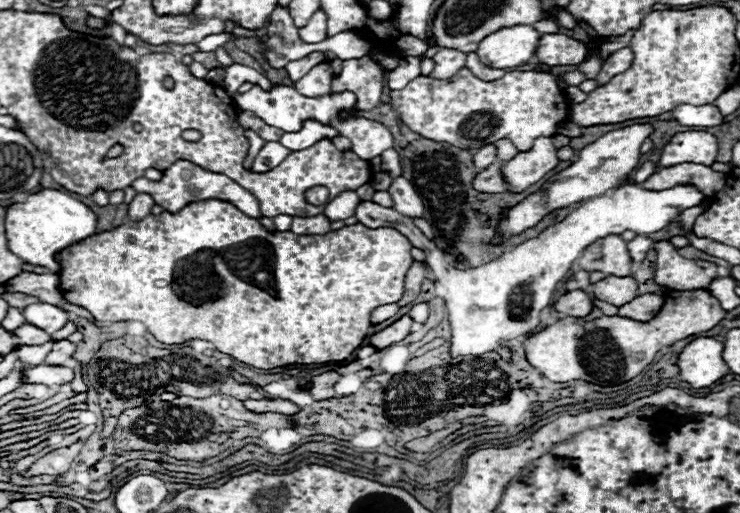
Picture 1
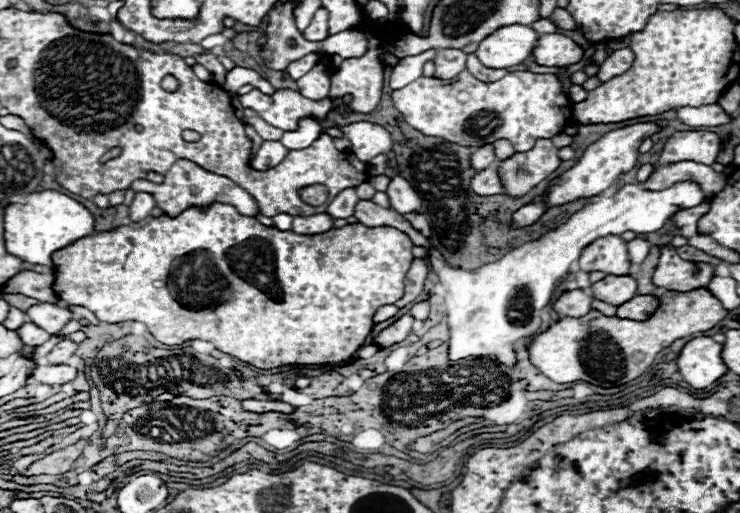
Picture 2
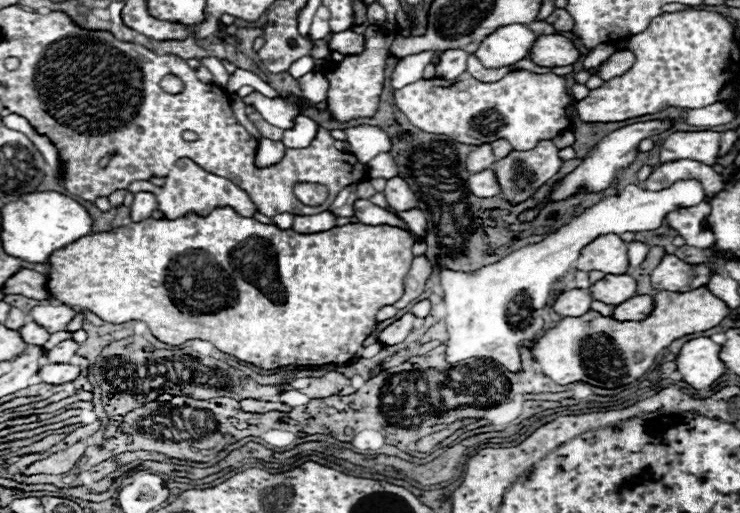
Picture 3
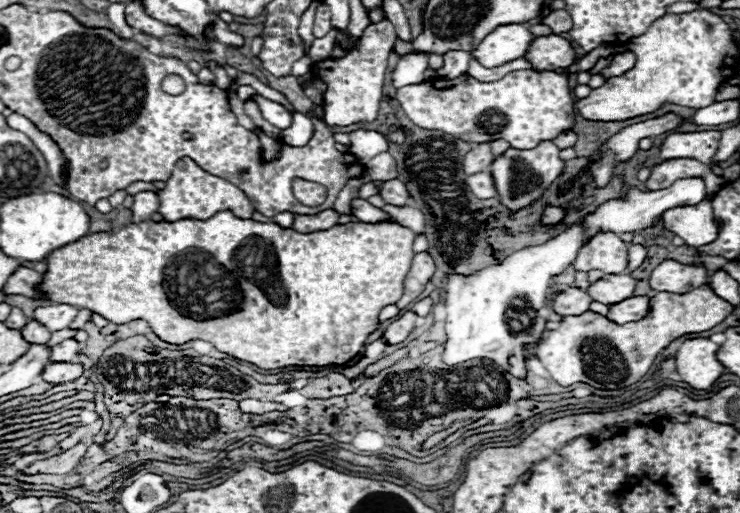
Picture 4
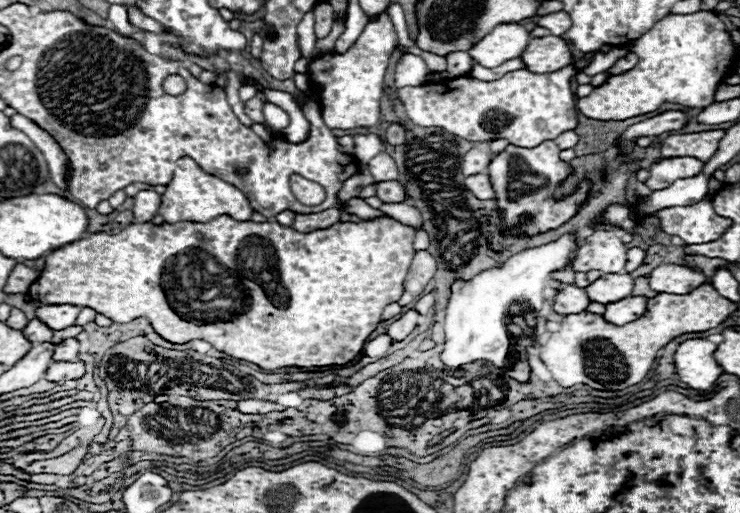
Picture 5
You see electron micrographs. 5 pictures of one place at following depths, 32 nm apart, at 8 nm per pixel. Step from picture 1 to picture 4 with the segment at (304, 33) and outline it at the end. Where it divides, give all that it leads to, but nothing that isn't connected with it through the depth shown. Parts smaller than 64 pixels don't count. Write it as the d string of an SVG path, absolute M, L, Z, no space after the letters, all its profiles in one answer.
M320 4L316 10L312 34L314 34L314 38L322 38L322 36L326 36L328 30L330 30L330 10L328 10L328 6Z

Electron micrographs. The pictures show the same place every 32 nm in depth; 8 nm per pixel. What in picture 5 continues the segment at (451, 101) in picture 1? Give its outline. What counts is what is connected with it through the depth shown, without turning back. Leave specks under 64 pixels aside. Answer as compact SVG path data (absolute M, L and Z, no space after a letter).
M570 66L542 76L516 70L492 82L460 76L444 82L426 82L422 86L404 86L398 90L398 98L404 104L406 116L416 126L442 128L470 142L506 138L514 146L534 148L544 140L554 140L558 134L576 128L578 112L570 86L574 74L578 72Z

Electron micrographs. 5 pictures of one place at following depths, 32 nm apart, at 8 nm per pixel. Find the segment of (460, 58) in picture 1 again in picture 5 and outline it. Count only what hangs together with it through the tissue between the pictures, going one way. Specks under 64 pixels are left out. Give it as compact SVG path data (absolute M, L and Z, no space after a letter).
M452 52L446 56L446 70L440 72L442 78L456 78L470 70L472 58L468 52Z

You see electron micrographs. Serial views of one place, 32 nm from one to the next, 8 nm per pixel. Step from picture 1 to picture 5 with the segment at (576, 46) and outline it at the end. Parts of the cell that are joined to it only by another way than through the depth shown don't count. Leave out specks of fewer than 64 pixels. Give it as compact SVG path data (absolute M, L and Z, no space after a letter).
M544 36L544 38L532 38L520 58L524 60L530 72L546 74L570 66L572 50L568 42L560 36Z

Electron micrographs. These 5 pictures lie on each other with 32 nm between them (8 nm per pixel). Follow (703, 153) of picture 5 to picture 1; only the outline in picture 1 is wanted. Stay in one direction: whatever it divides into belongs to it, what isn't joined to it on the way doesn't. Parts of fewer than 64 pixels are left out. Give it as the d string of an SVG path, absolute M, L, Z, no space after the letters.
M682 132L676 134L662 150L660 166L676 166L684 162L712 166L718 154L718 142L708 132Z

